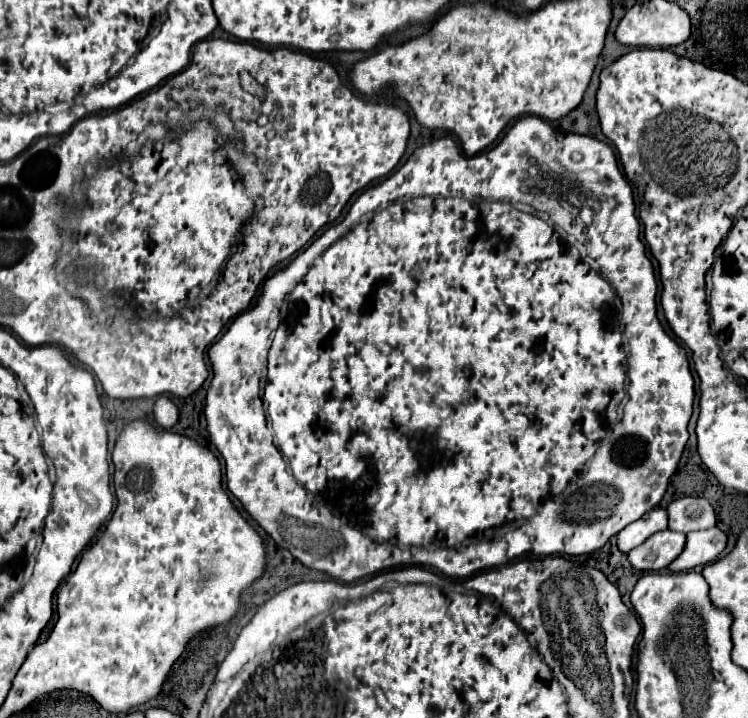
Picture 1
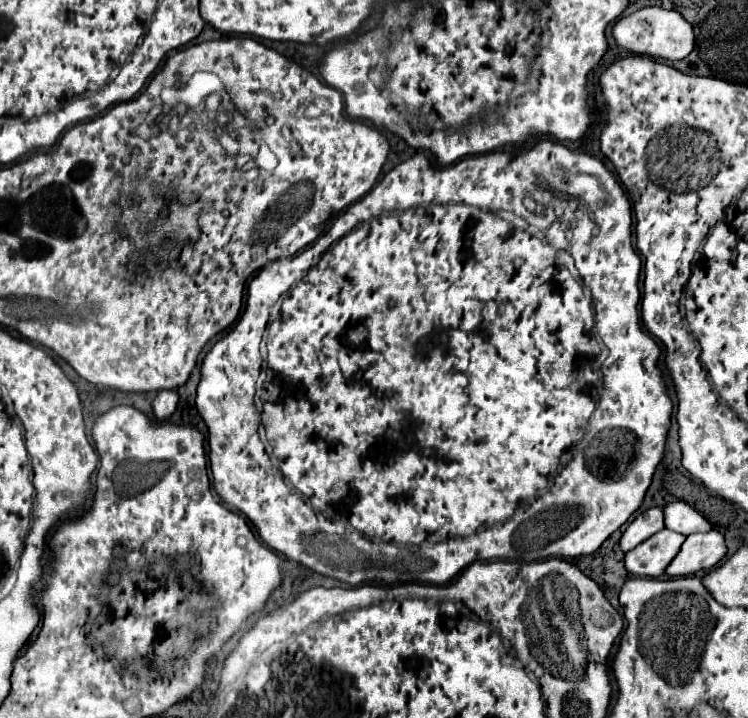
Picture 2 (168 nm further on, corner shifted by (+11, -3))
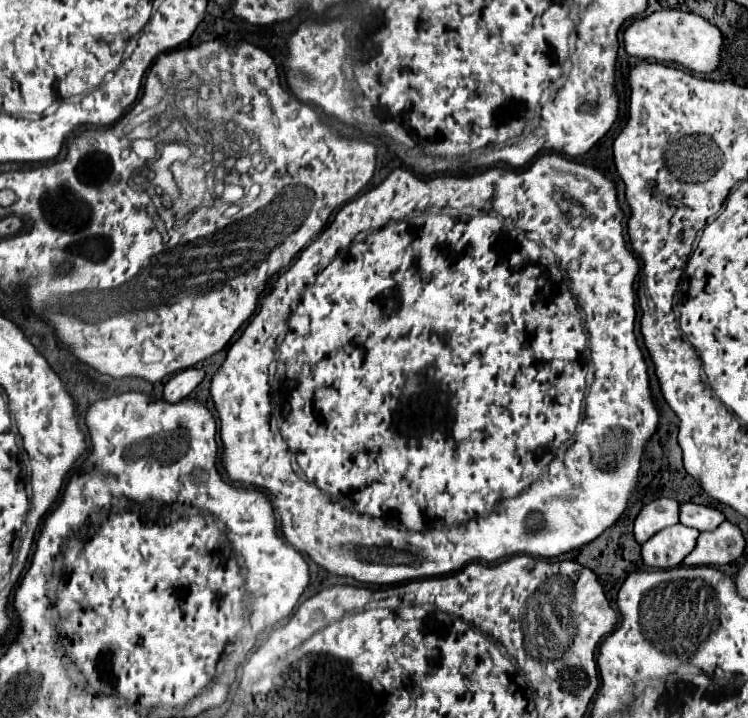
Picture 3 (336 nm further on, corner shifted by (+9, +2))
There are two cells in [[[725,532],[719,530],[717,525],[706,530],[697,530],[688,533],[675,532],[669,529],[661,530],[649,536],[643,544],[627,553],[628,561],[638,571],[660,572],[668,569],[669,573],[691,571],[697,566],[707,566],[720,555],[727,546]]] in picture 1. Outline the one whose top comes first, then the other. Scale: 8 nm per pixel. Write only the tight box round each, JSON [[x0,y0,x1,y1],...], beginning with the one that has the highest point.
[[669,525,727,573],[627,529,686,572]]

